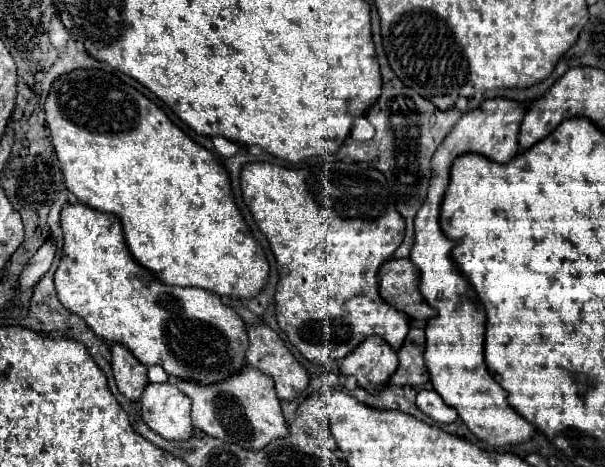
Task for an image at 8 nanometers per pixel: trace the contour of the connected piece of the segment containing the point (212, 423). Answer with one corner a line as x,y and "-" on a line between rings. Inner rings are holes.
248,366
242,374
236,374
224,382
200,386
194,382
176,382
176,386
192,400
192,422
208,436
222,438
232,444
240,444
246,450
262,450
266,444
288,436
288,426
282,414
280,398
274,392
274,380
270,376

